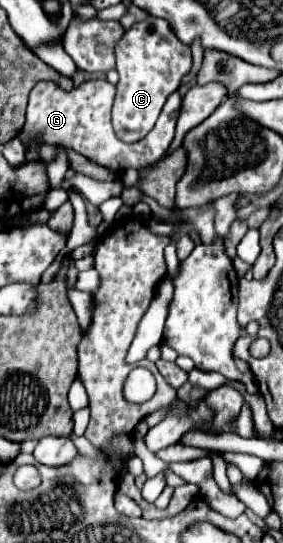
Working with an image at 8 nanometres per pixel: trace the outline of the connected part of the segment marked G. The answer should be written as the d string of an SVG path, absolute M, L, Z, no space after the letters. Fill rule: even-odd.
M90 79L82 83L80 87L74 87L72 91L64 91L56 87L56 83L36 83L36 87L30 91L28 111L26 111L26 123L18 139L22 143L28 143L32 139L46 143L46 145L62 145L68 149L74 149L76 153L84 155L86 159L94 161L100 167L106 167L108 171L122 175L128 169L142 171L144 167L158 161L164 151L168 149L176 121L182 107L182 97L178 93L172 93L154 125L154 129L136 143L124 143L116 137L112 131L112 99L116 95L116 87L110 85L106 79Z

